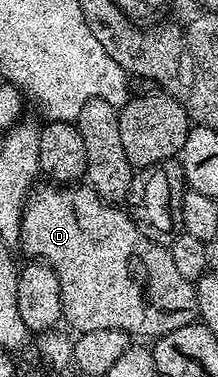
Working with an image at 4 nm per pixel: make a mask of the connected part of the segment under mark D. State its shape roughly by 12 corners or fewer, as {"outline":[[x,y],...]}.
{"outline":[[87,184],[37,185],[21,251],[76,332],[197,321],[167,245]]}

